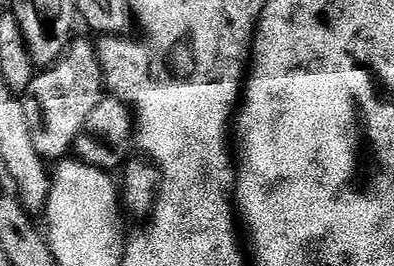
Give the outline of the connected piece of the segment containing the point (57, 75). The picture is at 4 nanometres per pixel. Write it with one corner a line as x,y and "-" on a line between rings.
72,39
63,57
49,68
36,71
33,82
21,93
25,122
33,134
33,146
42,160
58,162
74,149
77,134
85,126
85,118
93,114
93,106
105,92
103,68
99,65
99,53
94,43

